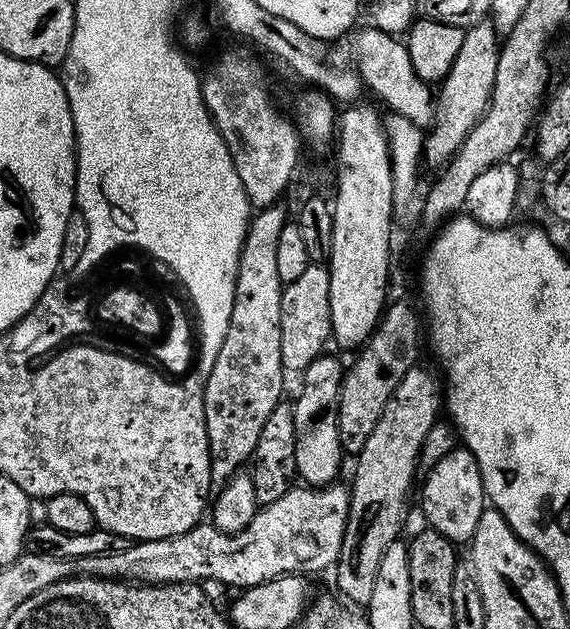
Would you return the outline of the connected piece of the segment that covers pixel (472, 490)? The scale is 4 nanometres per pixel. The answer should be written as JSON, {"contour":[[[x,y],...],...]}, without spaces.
{"contour":[[[464,448],[447,452],[447,456],[439,459],[424,477],[425,483],[421,486],[421,514],[429,521],[426,522],[428,529],[438,530],[454,544],[468,543],[475,532],[475,524],[479,524],[479,516],[487,508],[483,476],[479,476],[479,464],[475,460],[475,456]]]}

